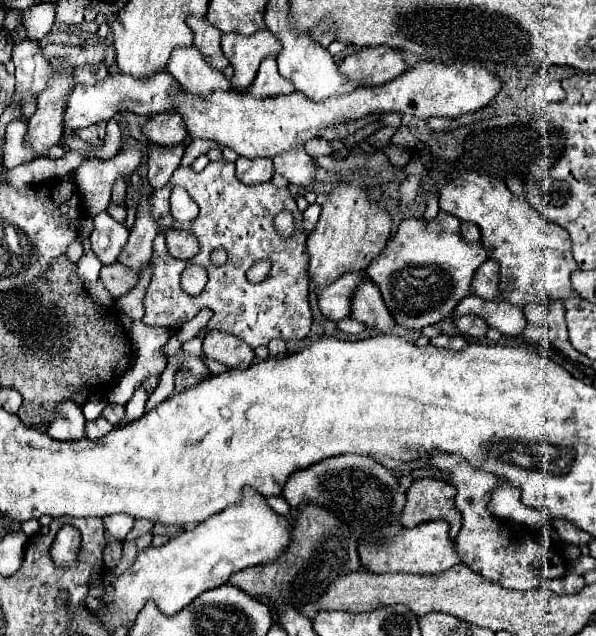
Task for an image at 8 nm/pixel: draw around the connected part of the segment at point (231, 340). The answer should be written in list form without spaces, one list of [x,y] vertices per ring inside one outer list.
[[[210,330],[204,336],[204,356],[212,358],[228,368],[248,368],[254,358],[254,350],[238,336],[228,332]]]

